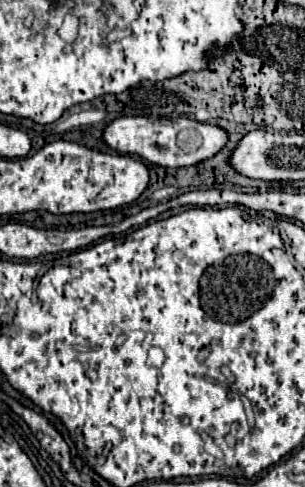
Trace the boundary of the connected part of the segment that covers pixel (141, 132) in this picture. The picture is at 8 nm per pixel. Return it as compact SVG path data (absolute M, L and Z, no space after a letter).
M118 117L104 127L102 141L120 155L138 155L162 167L196 165L224 147L228 135L224 129L186 117L178 119L148 119L148 117Z

